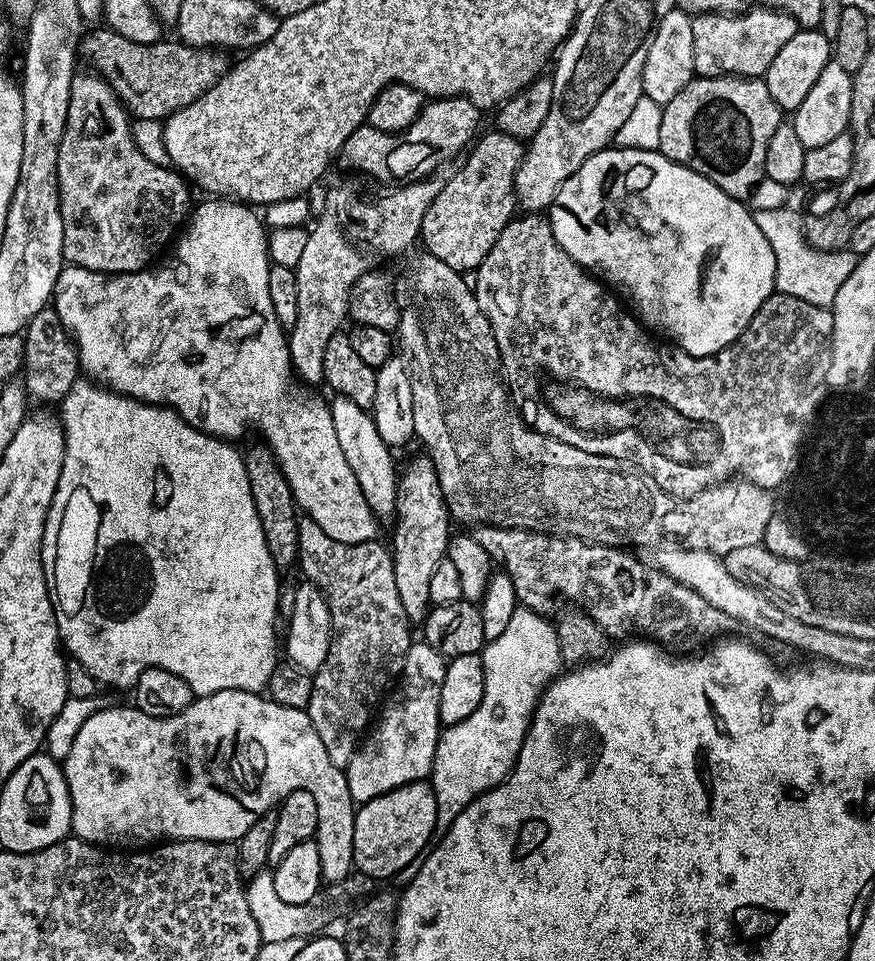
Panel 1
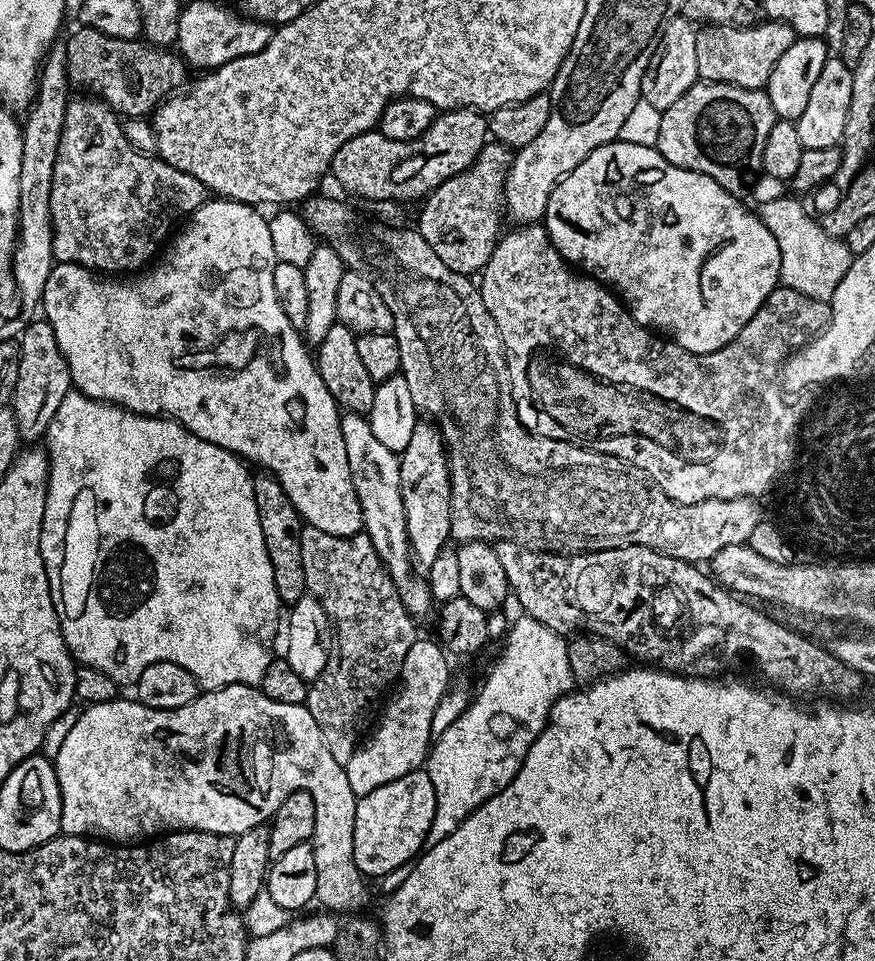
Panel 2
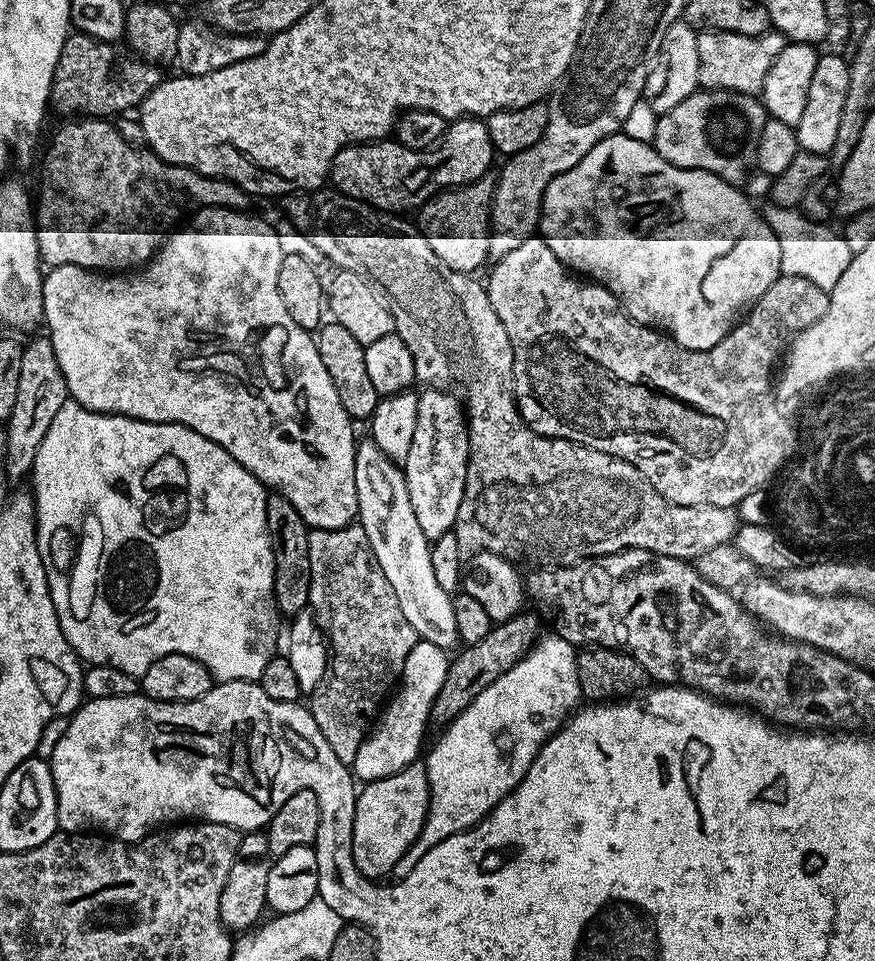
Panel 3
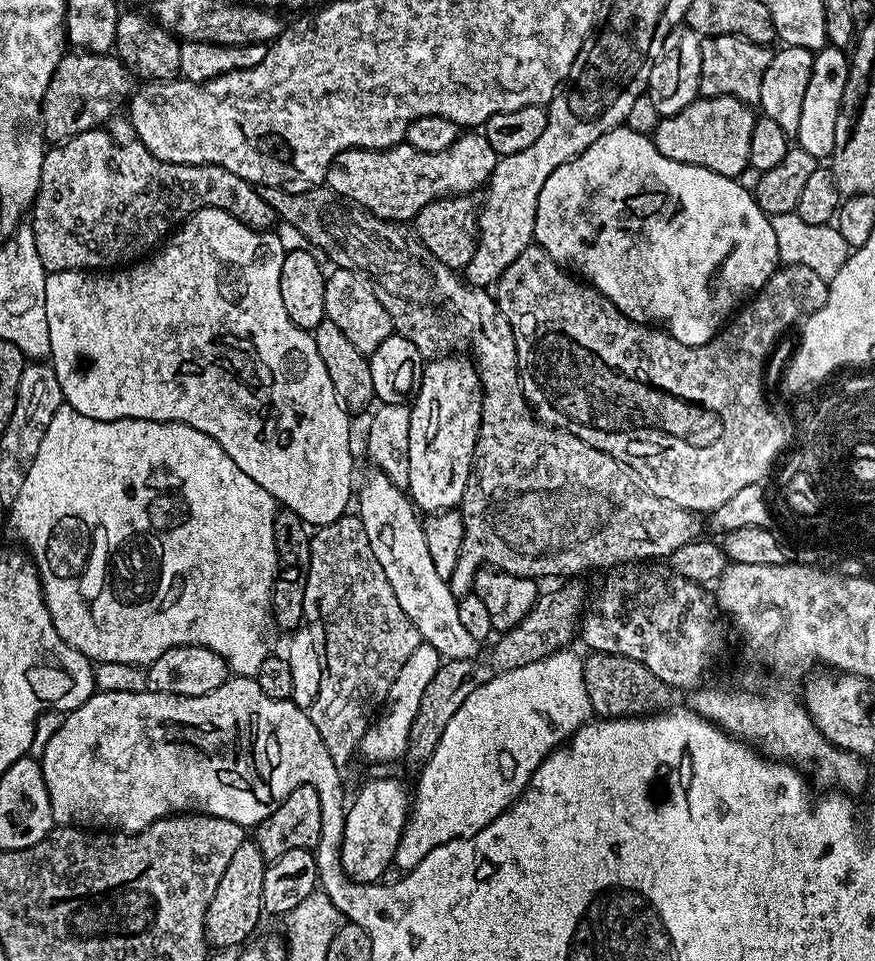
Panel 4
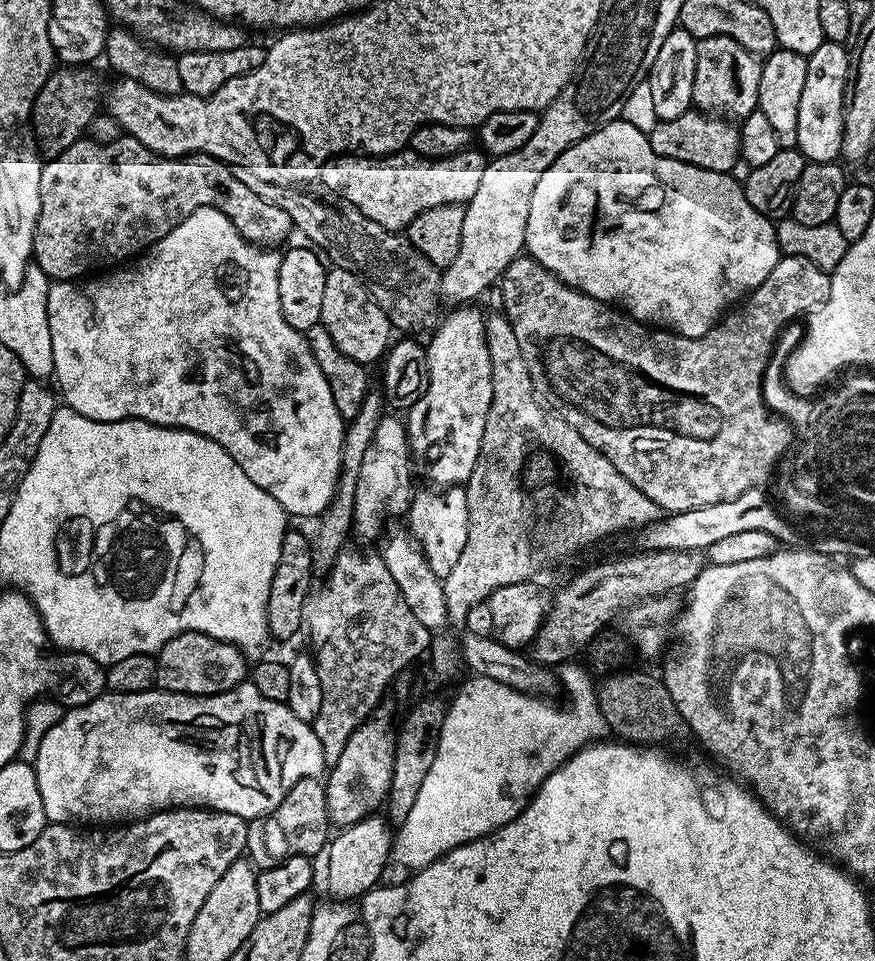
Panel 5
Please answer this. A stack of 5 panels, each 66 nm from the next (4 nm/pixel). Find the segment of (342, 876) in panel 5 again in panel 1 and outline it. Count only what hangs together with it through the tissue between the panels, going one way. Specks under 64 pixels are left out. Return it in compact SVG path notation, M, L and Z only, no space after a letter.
M428 780L410 782L359 805L352 823L352 863L355 871L365 872L373 881L380 882L387 876L388 879L396 877L398 870L412 868L433 839L437 814L438 802Z

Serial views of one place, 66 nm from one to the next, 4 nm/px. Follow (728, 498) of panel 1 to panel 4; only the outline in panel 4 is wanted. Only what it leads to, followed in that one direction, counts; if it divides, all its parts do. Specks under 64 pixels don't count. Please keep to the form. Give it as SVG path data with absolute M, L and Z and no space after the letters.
M327 186L302 190L306 192L294 191L298 190L260 188L262 198L266 198L277 217L300 230L313 249L324 251L335 267L363 274L381 297L387 298L390 304L392 299L388 313L393 329L410 338L424 357L439 358L455 353L459 344L472 347L470 356L480 376L480 385L484 387L484 397L472 473L458 505L464 519L464 537L458 566L454 566L450 581L457 598L473 591L476 573L485 566L515 576L576 578L579 572L588 572L591 568L612 570L617 566L635 565L632 564L635 560L652 560L655 556L667 558L678 546L691 544L701 535L700 524L696 521L699 519L693 513L655 496L624 465L610 458L610 454L582 442L582 438L563 428L553 428L537 419L520 385L514 330L510 330L510 322L496 305L491 291L474 288L461 277L460 281L453 269L438 262L438 258L426 250L411 227L378 218Z

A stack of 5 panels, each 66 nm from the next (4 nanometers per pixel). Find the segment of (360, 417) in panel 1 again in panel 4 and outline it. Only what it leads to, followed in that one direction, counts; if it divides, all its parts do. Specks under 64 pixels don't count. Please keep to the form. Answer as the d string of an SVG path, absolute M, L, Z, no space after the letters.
M379 470L372 473L364 480L364 485L358 488L358 515L366 526L366 538L370 538L370 550L374 550L374 558L386 570L386 578L394 589L394 598L398 598L398 606L402 606L402 614L414 622L421 641L434 647L440 652L444 660L475 660L481 655L481 641L473 638L464 629L462 622L458 622L457 596L452 592L449 581L439 576L438 570L434 570L434 558L430 558L430 546L426 546L426 534L421 517L414 507L407 491L398 487L386 474Z

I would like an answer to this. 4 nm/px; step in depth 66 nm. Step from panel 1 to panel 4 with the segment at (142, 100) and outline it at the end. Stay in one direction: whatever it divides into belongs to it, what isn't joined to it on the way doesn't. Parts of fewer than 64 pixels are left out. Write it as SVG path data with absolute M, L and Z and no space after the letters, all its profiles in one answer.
M87 50L65 51L42 98L40 125L45 141L55 146L91 128L100 128L127 105L133 91L132 73L114 54Z

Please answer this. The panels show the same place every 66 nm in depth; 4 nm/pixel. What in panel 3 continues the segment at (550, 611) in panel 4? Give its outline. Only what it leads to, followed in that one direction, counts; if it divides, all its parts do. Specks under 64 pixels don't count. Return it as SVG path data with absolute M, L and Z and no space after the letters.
M524 610L520 615L493 626L490 634L482 638L482 642L461 647L455 653L457 656L451 657L445 681L442 683L441 690L438 691L438 696L434 698L431 723L440 724L439 726L451 724L458 714L462 714L462 710L466 710L466 706L470 706L475 696L482 694L482 690L490 686L490 682L502 678L502 674L510 670L510 666L514 666L523 656L527 656L541 632L539 618L531 616L528 610Z

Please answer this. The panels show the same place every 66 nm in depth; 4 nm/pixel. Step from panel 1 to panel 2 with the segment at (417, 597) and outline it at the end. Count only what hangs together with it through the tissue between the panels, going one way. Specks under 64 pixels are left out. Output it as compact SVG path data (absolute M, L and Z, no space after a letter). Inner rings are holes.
M432 422L417 423L406 450L399 453L402 502L406 506L406 534L415 567L427 570L449 543L452 478L448 475L448 450L440 429ZM428 423L428 424L424 424Z

